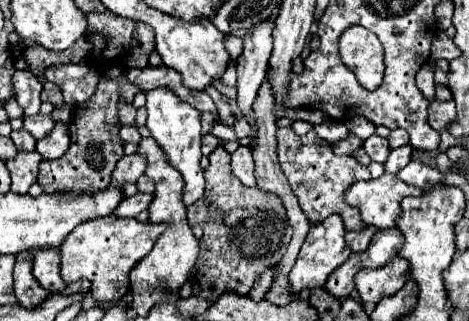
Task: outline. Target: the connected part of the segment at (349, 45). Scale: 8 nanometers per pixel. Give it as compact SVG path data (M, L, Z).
M348 27L338 41L342 63L366 87L374 89L384 75L384 51L378 37L366 27Z

